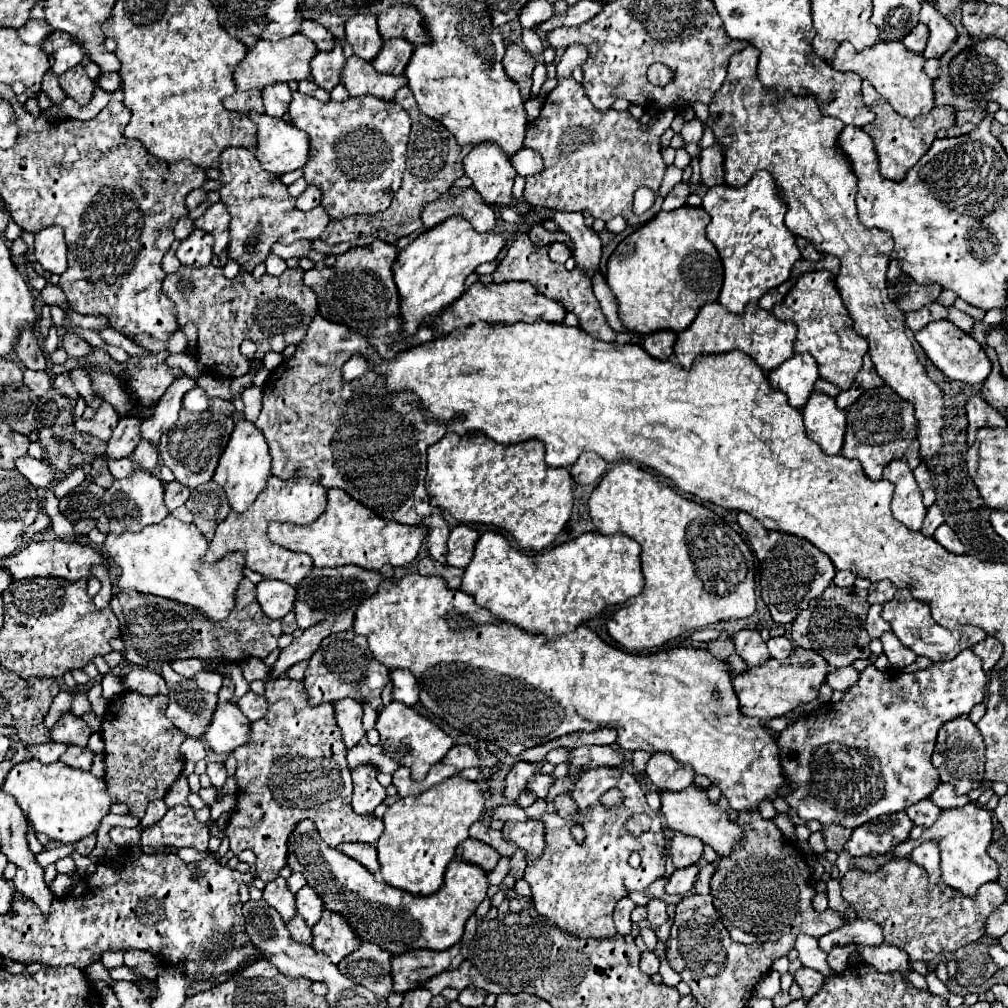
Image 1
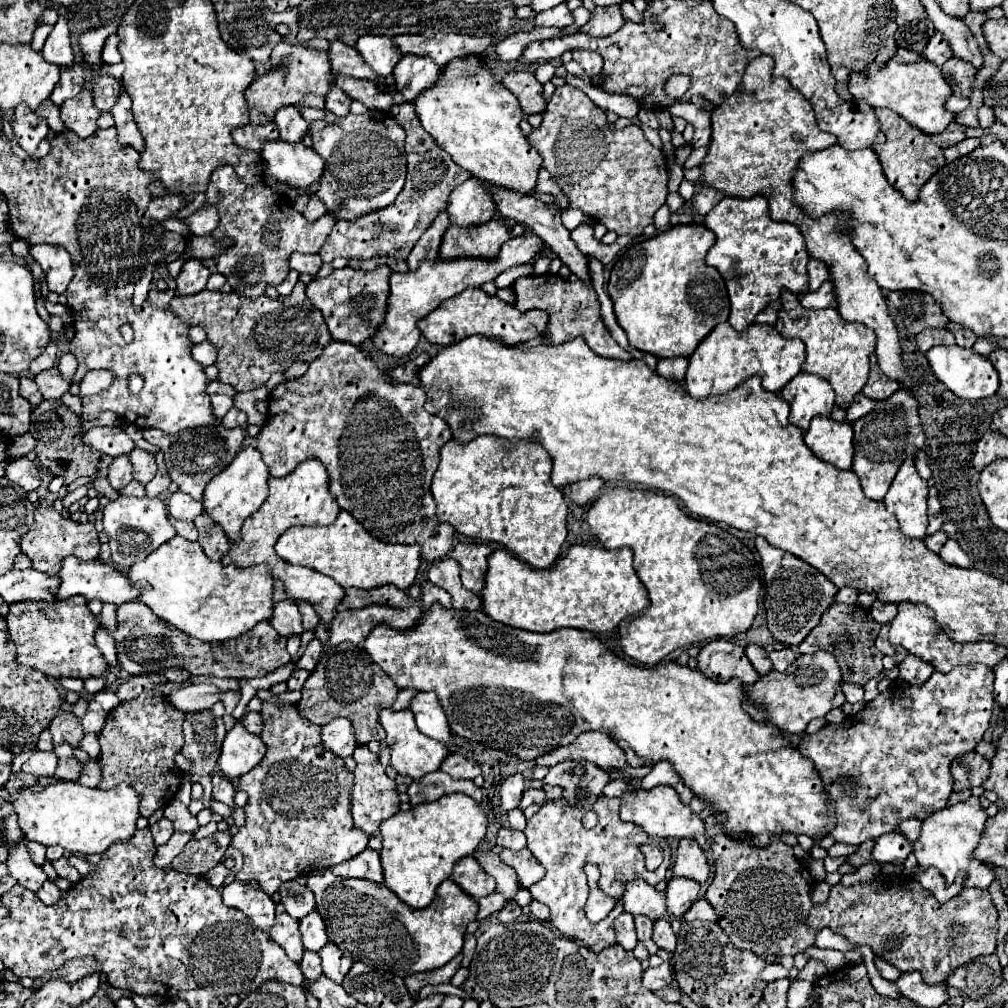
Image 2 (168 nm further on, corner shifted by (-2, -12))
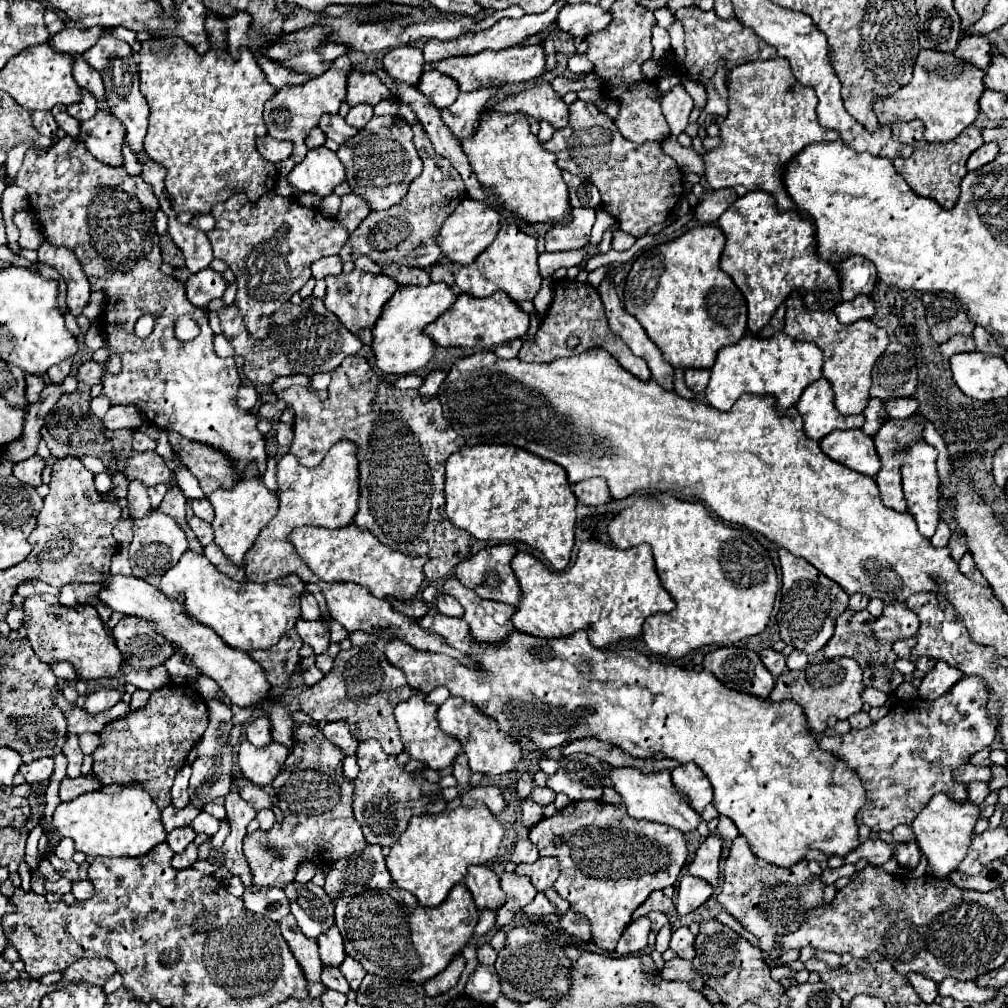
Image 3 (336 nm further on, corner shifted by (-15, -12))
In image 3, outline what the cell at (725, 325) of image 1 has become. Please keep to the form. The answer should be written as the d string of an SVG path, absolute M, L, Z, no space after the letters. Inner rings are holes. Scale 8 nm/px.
M746 332L740 342L724 346L714 366L710 368L710 382L706 386L706 400L716 410L730 410L732 404L744 394L774 394L776 406L784 412L794 406L802 390L822 376L822 350L810 342L796 342L784 332L776 332L770 338L760 338Z

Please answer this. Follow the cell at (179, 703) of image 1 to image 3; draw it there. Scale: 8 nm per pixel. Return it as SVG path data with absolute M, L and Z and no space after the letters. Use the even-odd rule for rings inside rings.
M218 700L208 702L208 728L200 742L196 744L196 760L192 762L192 776L190 776L190 802L194 806L204 806L212 802L218 796L224 796L230 792L230 782L232 782L232 766L234 766L234 746L228 742L230 730L232 730L232 712L226 704Z

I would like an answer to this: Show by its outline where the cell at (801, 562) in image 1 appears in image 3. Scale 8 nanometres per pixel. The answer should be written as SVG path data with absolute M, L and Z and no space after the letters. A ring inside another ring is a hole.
M784 548L778 550L778 558L782 570L782 600L776 614L780 636L784 644L792 644L806 654L814 654L832 638L836 616L848 608L848 594L804 558L798 558Z

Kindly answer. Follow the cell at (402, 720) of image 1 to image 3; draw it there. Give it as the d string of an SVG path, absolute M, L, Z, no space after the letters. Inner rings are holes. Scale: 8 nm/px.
M416 692L408 702L400 702L394 708L394 718L398 722L400 728L400 736L404 742L404 752L412 758L418 760L422 764L426 764L426 768L432 770L442 770L452 766L452 762L456 760L458 752L460 752L460 744L456 742L456 738L448 738L448 734L444 734L438 728L438 720L436 720L436 708L434 704L426 704L424 702L424 694Z

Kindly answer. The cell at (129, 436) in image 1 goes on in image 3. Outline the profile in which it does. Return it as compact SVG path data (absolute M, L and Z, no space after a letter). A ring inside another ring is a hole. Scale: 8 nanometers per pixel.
M130 480L130 486L128 486L128 510L134 518L142 518L146 516L152 506L150 506L150 500L148 500L148 492L146 492L146 486L142 482L136 482L136 480Z

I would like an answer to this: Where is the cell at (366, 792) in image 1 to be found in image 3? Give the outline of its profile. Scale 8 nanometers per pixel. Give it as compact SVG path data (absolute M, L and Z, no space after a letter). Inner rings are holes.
M376 740L360 742L356 758L360 764L360 774L354 780L354 816L362 826L368 844L392 846L406 830L406 824L412 816L420 816L428 810L442 812L446 808L442 800L426 800L424 784L430 782L420 776L412 776L400 764L394 764L394 756L384 754L382 746Z

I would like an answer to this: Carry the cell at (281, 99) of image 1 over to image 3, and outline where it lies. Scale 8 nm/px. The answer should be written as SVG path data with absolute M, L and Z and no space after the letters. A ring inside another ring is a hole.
M316 126L316 130L310 130L310 134L308 134L308 138L306 138L306 146L308 148L318 148L318 146L324 146L324 142L326 142L326 136L324 136L324 132Z

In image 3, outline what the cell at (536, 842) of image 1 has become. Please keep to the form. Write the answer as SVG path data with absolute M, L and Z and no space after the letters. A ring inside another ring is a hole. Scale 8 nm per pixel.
M538 858L532 864L518 864L516 866L516 874L524 874L532 880L534 888L538 892L544 892L546 888L550 888L560 874L558 868L558 860L556 858Z

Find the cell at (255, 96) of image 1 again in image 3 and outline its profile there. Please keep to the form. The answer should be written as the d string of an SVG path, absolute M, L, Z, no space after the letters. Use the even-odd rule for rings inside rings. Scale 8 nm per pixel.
M268 134L264 138L260 138L260 142L256 142L256 148L270 162L286 160L292 154L292 144L290 142L280 142L280 140L276 140Z

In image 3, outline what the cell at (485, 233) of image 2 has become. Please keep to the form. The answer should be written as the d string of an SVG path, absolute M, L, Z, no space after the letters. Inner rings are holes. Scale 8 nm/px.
M516 224L502 226L492 246L488 246L488 250L478 254L476 260L470 262L468 266L458 266L458 272L454 274L456 288L472 296L492 296L496 290L502 290L514 302L534 300L542 284L536 260L538 260L536 238L524 234Z

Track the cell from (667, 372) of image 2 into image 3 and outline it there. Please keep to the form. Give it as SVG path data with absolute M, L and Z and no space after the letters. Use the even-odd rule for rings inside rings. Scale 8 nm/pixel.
M696 368L684 370L684 382L692 392L702 392L708 384L708 378L710 378L708 368L704 368L704 370L696 370Z

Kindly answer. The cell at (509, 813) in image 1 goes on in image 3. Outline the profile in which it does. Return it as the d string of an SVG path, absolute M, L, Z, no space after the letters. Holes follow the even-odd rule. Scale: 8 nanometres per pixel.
M520 838L516 842L516 848L514 848L510 860L516 862L516 864L520 864L520 862L526 862L526 864L536 862L538 860L538 850L536 850L536 846L528 838Z

